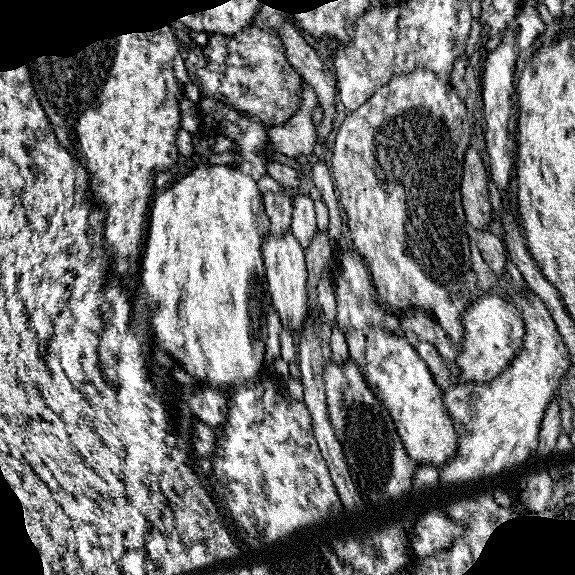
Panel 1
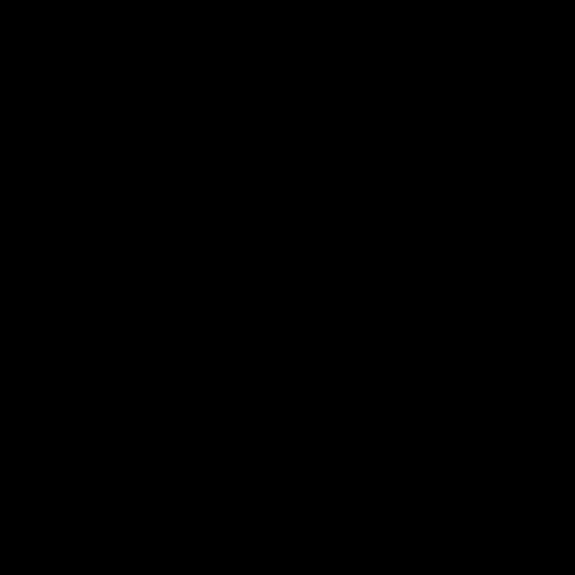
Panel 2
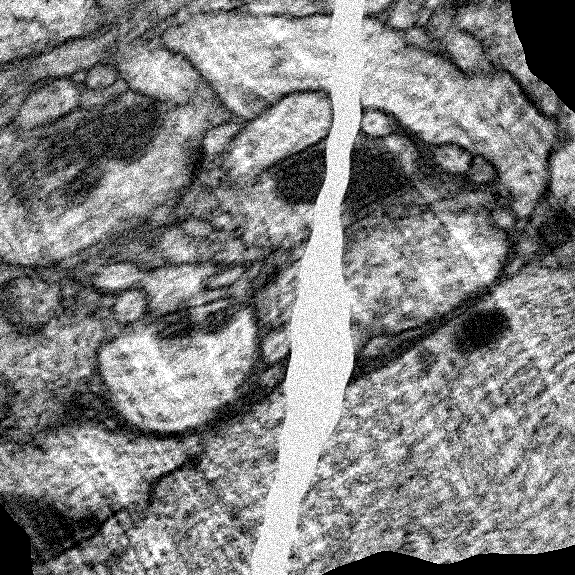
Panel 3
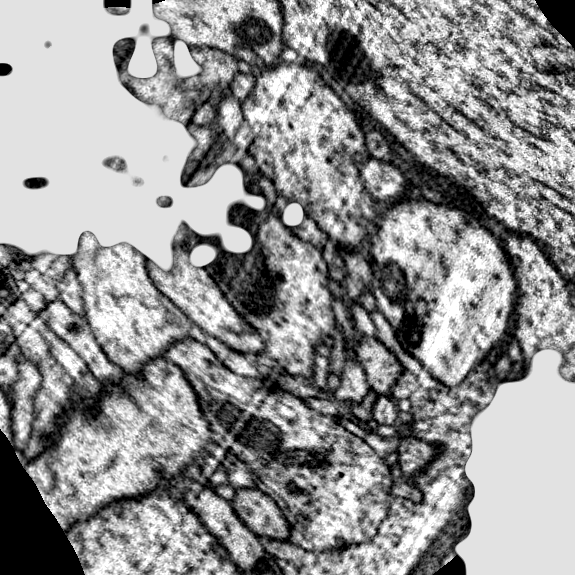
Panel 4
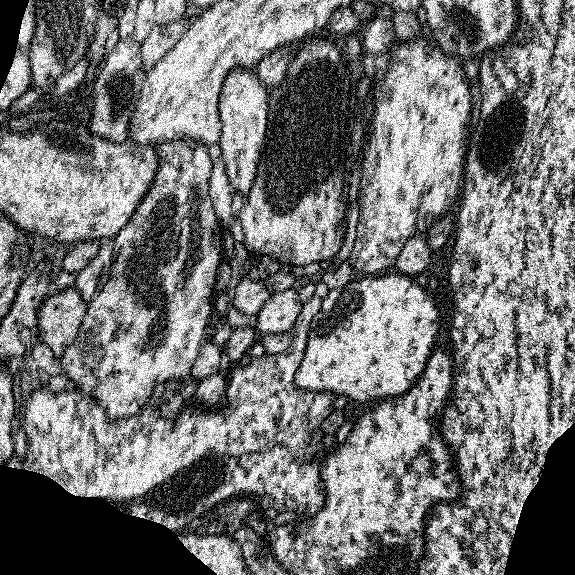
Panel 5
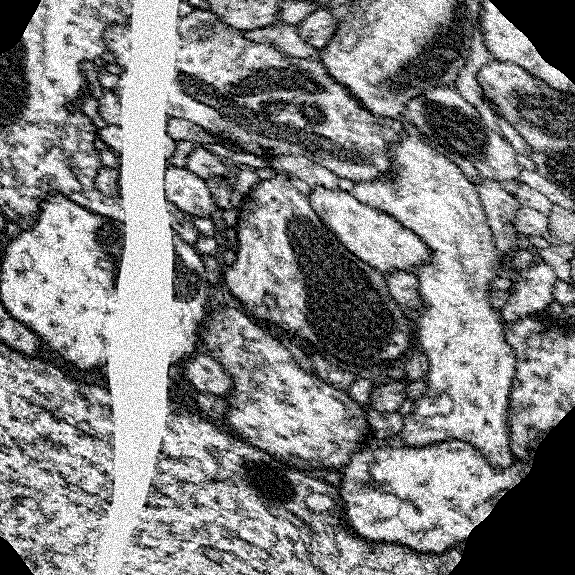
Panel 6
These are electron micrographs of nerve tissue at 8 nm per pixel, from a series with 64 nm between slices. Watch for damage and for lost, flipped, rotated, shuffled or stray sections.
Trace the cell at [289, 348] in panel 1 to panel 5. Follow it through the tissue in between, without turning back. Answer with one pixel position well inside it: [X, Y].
[305, 293]

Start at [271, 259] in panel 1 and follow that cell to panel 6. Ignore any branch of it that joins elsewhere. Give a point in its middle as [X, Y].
[185, 188]

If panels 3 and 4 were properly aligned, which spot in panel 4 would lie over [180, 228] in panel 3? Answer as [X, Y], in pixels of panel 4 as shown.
[337, 391]

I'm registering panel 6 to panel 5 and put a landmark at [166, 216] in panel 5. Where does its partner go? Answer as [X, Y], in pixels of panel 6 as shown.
[305, 110]

